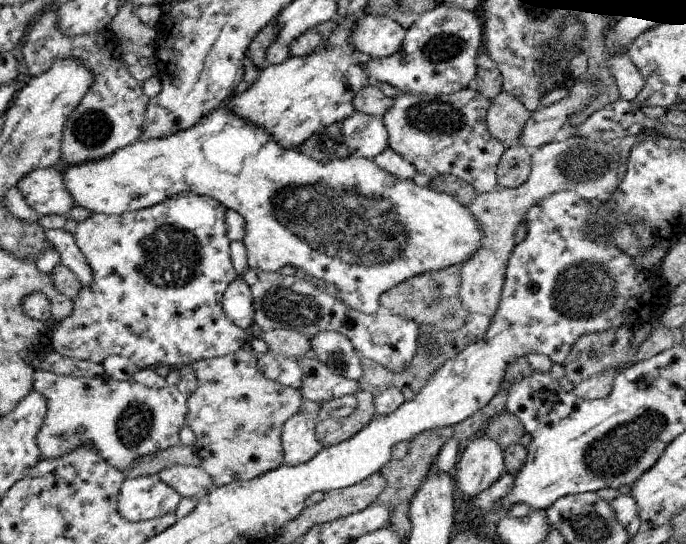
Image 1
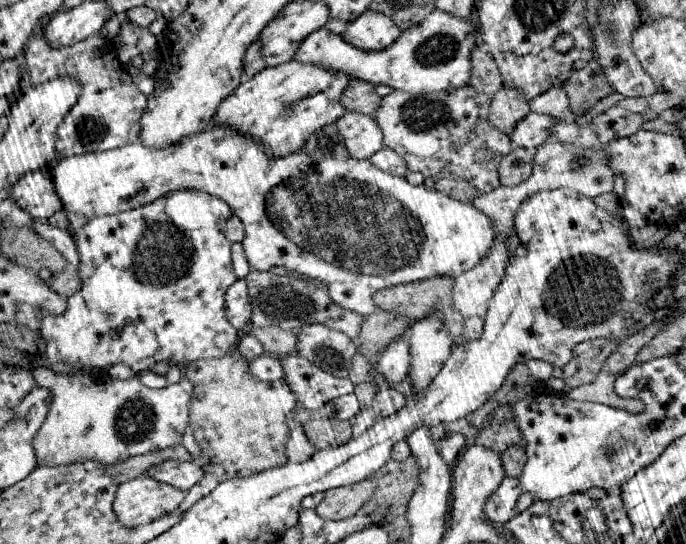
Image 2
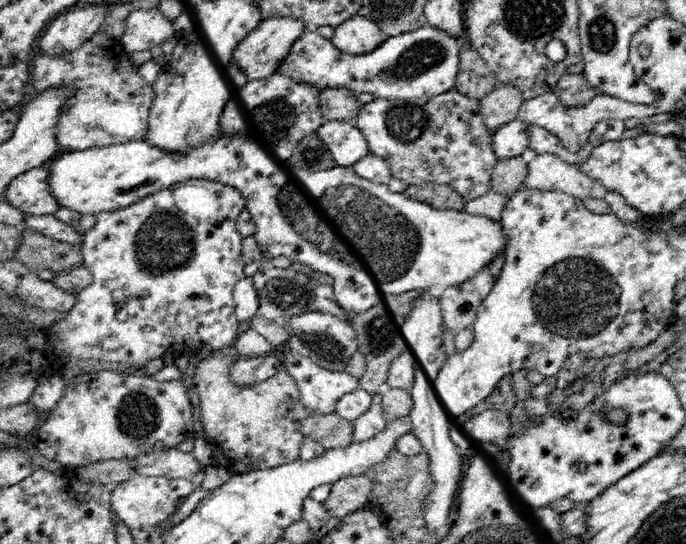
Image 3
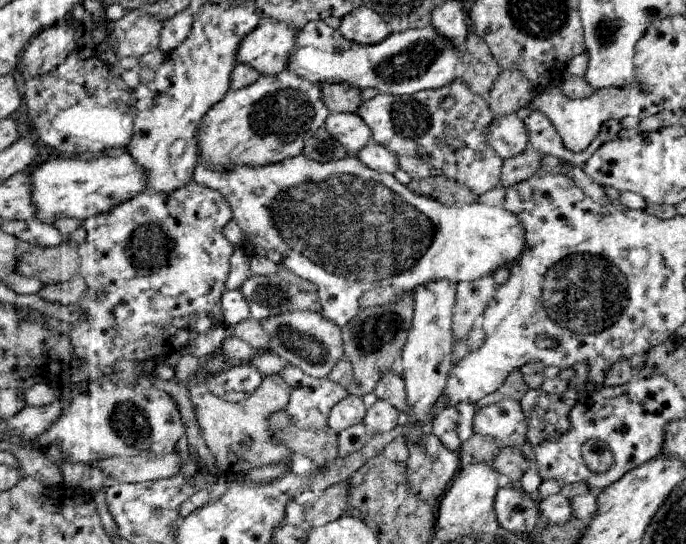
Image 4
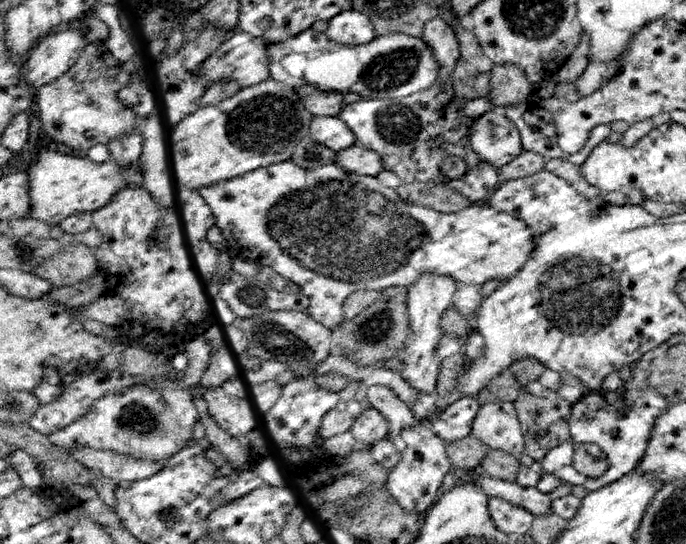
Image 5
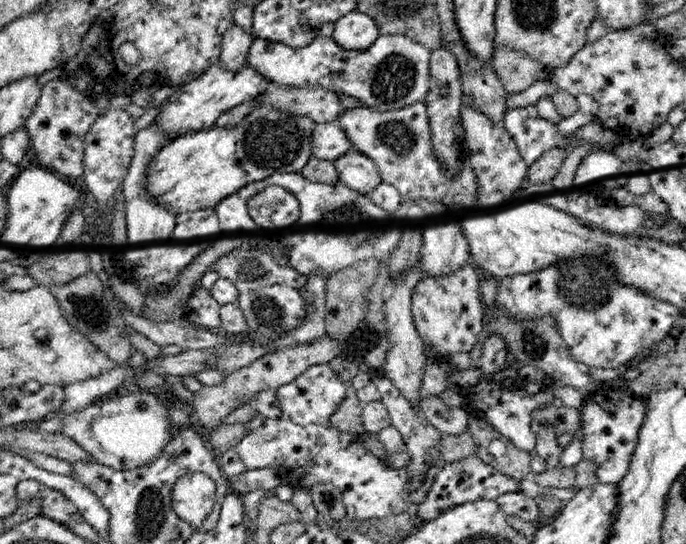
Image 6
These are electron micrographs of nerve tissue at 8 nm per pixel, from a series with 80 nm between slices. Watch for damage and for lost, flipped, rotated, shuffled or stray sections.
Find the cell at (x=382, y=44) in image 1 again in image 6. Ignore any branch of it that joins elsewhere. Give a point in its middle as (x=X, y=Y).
(x=356, y=31)

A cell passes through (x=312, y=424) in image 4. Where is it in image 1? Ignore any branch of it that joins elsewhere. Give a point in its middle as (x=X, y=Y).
(x=319, y=384)

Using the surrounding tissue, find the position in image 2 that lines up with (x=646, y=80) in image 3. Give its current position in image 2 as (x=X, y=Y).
(x=652, y=76)

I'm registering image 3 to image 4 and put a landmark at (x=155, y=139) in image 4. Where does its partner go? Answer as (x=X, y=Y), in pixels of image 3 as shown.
(x=167, y=132)

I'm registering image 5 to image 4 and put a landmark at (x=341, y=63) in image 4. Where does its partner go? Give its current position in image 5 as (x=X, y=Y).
(x=331, y=67)

